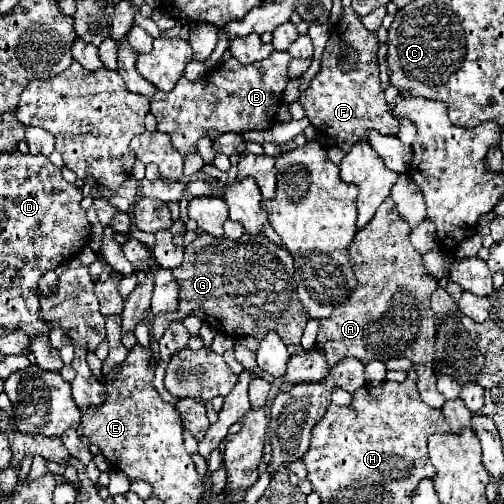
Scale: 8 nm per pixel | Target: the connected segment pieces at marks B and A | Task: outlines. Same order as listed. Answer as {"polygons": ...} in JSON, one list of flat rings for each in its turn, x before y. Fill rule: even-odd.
{"polygons":[[[271,52,269,58,243,66,235,58,229,58,215,72,207,72,201,80,189,82,185,76,179,78,171,92,157,90,151,102,151,114,157,118,157,130,167,132,173,146,183,154,197,152,197,142,211,132,247,132,247,130,269,130,275,122,275,114,283,102,283,90,289,82,287,66,291,56,287,52]],[[387,198,375,212,373,220,361,228,351,246,349,246,349,262,353,266,357,288,351,292,343,308,335,308,327,320,321,320,317,346,323,348,329,366,335,366,345,356,353,356,359,362,367,364,373,358,387,362,393,358,393,346,399,348,399,356,411,358,413,364,433,362,433,354,425,354,423,346,435,346,435,316,429,306,429,296,437,290,437,280,433,280,423,268,421,254,409,242,409,224,401,220,397,214,395,202],[373,324,379,324,379,340,375,340,373,350]]]}

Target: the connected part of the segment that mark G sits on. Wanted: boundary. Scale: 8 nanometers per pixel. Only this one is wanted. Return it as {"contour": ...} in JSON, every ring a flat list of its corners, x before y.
{"contour":[[199,232,185,248,183,264,173,270,173,276,181,286,179,312,153,316,151,334,155,340,161,340,165,328,173,320,197,316,217,332,225,332,233,338,253,336,263,340,267,332,277,332,285,344,299,344,309,316,297,296,293,258,267,236,251,238,249,234,243,234,239,242,235,242]]}

